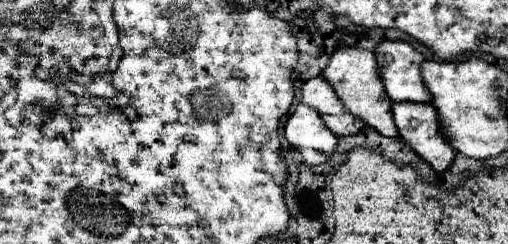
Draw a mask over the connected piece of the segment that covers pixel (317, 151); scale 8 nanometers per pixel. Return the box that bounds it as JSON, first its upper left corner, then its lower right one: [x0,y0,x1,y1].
[285,103,337,165]

